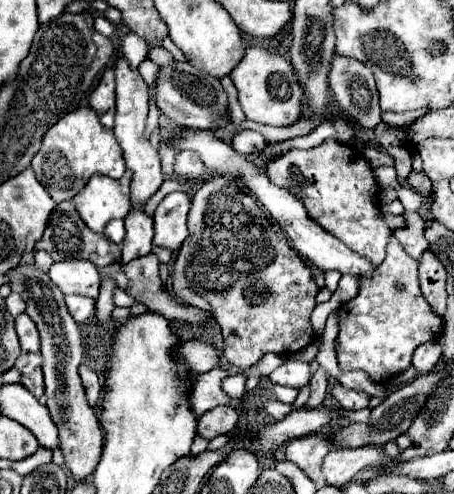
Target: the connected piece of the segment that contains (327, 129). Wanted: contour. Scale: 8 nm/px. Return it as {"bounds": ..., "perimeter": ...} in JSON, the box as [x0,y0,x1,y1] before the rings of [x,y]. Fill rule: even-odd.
{"bounds":[273,121,340,154],"perimeter":[[[324,121],[308,135],[293,138],[291,140],[276,144],[273,151],[277,154],[280,154],[292,148],[308,149],[318,146],[330,138],[340,141],[333,124],[329,121]]]}

